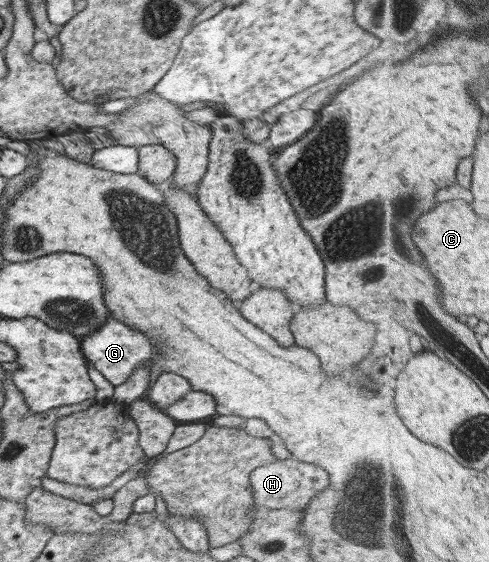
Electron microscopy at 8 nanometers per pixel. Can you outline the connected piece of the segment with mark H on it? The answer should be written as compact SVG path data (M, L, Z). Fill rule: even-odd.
M276 458L268 464L262 464L249 474L253 504L270 510L277 508L303 510L309 500L328 486L328 475L316 464L302 463L294 458Z

